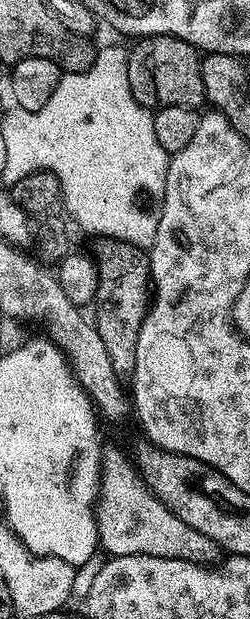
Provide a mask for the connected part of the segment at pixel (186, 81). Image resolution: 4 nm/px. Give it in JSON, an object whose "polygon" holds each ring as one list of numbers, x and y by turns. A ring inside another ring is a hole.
{"polygon":[[142,36,136,43,129,48,127,82,131,82,131,94,135,94,143,107,156,110,175,104,200,109,201,103,206,103,201,73,202,53,174,36]]}

